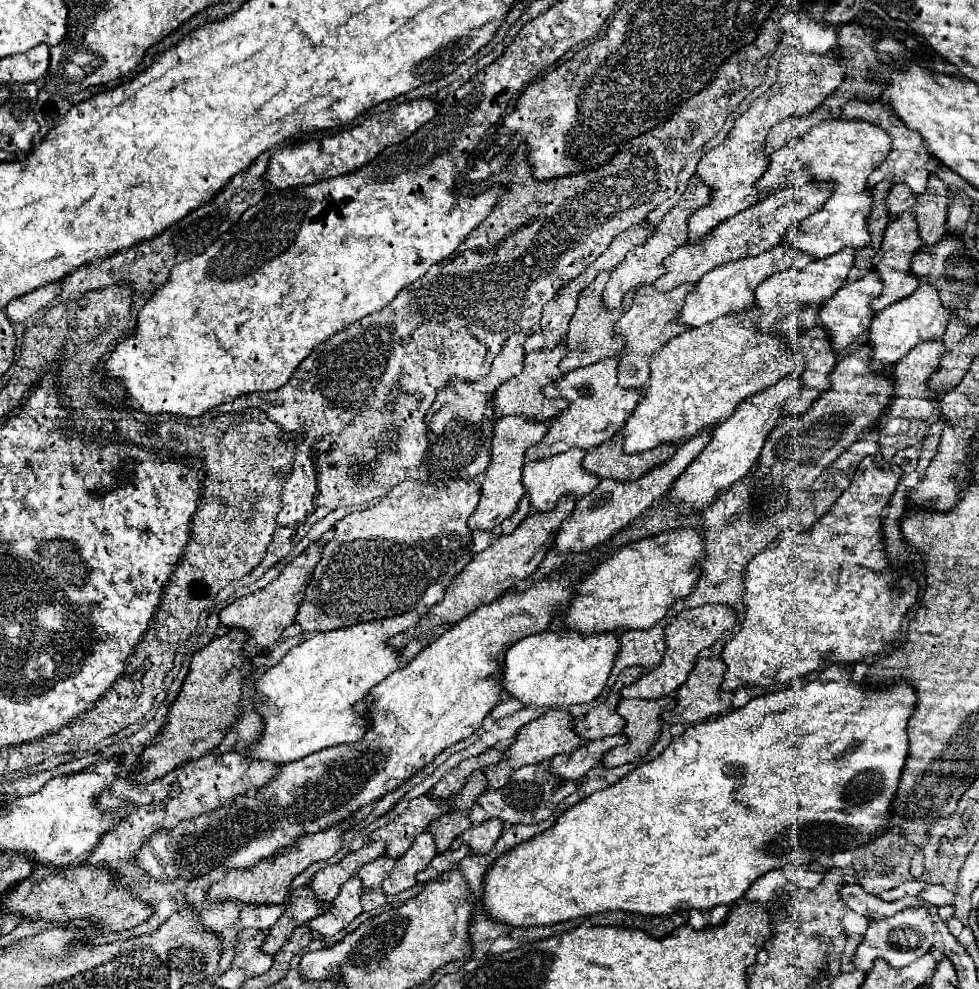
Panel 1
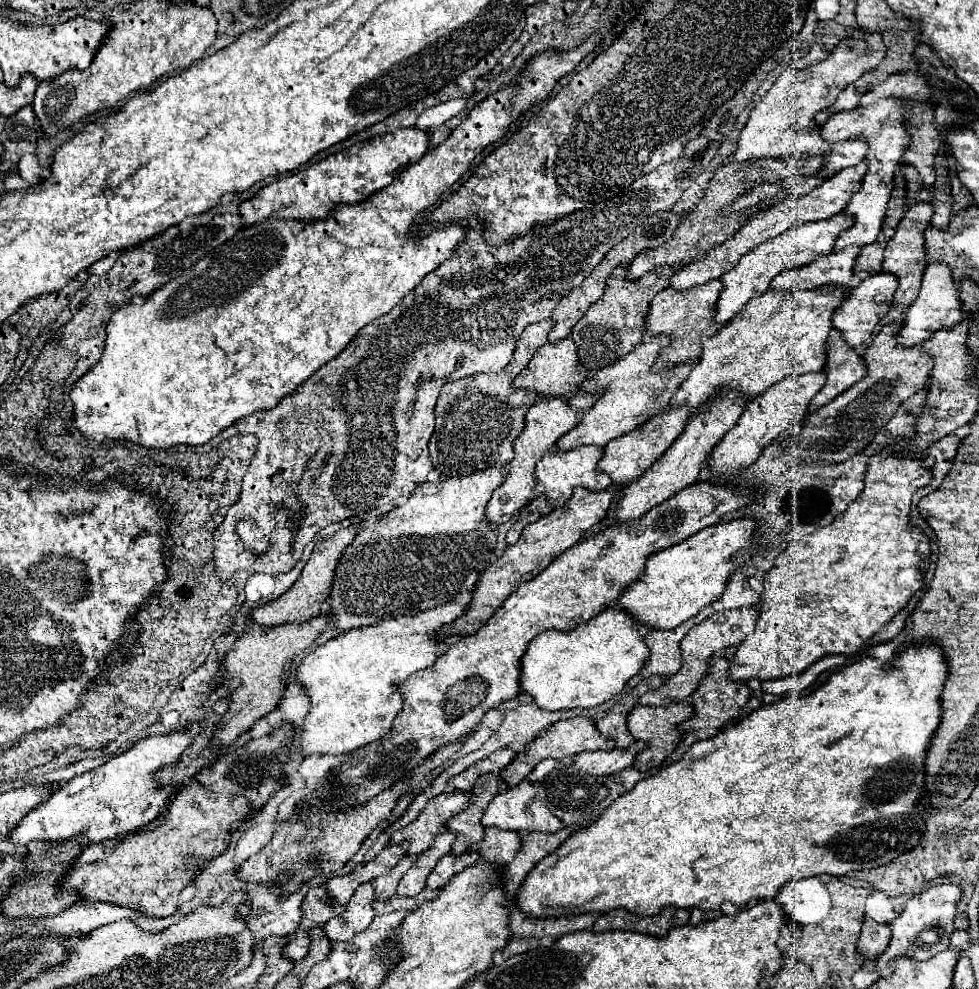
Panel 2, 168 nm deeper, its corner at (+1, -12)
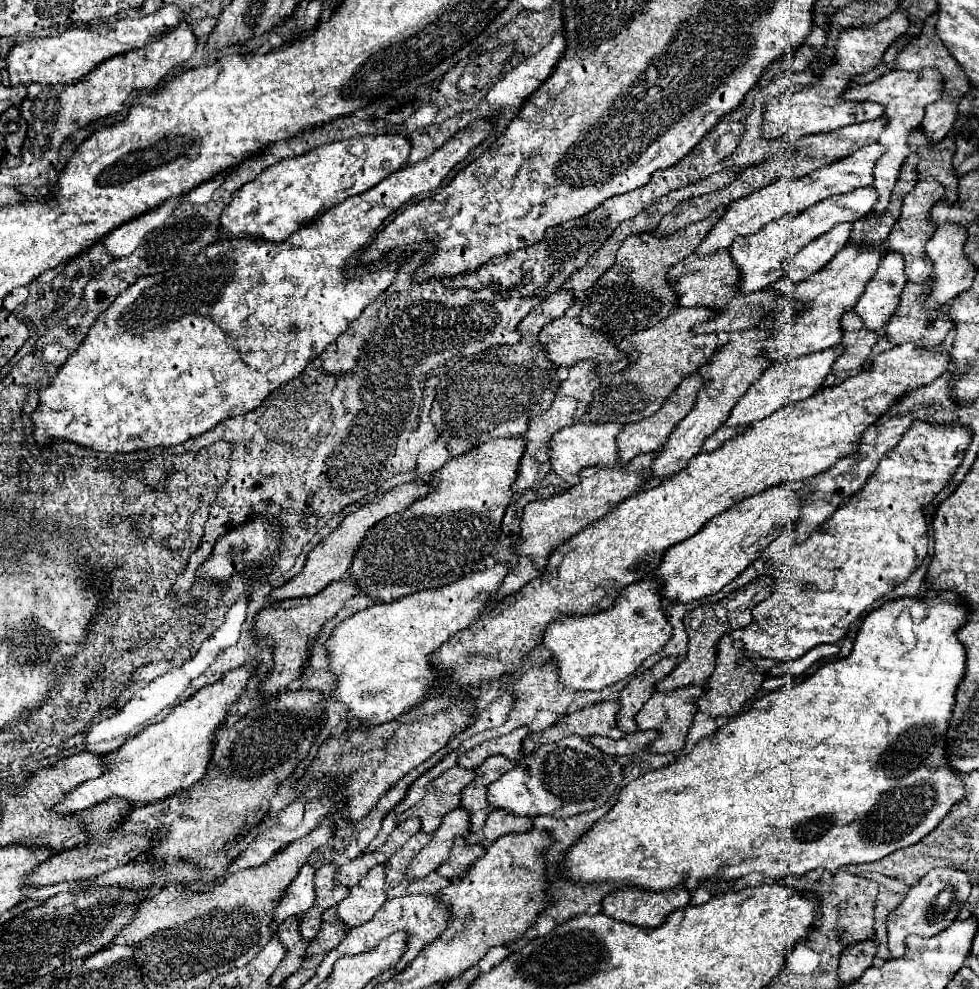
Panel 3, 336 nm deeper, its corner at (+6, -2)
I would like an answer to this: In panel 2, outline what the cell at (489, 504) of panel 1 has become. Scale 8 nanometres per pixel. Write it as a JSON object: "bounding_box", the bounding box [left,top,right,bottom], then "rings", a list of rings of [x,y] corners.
{"bounding_box":[486,398,580,524],"rings":[[[548,398],[548,400],[540,400],[536,402],[528,414],[526,414],[526,426],[522,430],[522,434],[516,438],[514,442],[514,452],[516,458],[506,464],[508,472],[506,472],[506,480],[502,486],[498,486],[498,490],[494,490],[488,508],[486,508],[486,520],[494,522],[494,524],[502,524],[506,520],[510,520],[512,514],[518,512],[520,504],[528,504],[528,500],[534,496],[534,488],[538,484],[536,480],[536,460],[540,460],[544,456],[544,452],[552,450],[552,446],[556,444],[556,440],[560,436],[564,436],[568,430],[572,430],[580,420],[578,420],[578,410],[568,402],[568,398]]]}

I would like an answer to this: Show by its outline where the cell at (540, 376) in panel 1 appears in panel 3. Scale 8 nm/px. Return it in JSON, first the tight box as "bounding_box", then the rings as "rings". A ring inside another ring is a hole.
{"bounding_box":[539,316,629,378],"rings":[[[563,316],[563,318],[557,318],[557,320],[549,322],[541,330],[541,334],[539,334],[539,344],[541,344],[541,348],[545,348],[551,364],[553,366],[557,364],[557,368],[561,368],[561,366],[563,368],[571,368],[577,362],[593,360],[599,378],[613,376],[614,373],[625,368],[625,362],[629,362],[627,356],[625,356],[625,352],[619,352],[619,342],[613,342],[613,338],[609,334],[603,336],[601,332],[593,332],[591,328],[583,326],[579,322],[579,318],[567,318],[567,316]],[[613,362],[615,362],[616,370],[613,369]],[[613,370],[615,371],[613,372]]]}

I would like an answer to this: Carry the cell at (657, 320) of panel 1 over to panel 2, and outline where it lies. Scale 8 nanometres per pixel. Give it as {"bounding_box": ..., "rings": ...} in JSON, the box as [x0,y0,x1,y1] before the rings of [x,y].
{"bounding_box":[644,280,722,370],"rings":[[[714,280],[714,282],[706,282],[702,286],[694,286],[688,290],[666,288],[654,296],[654,300],[650,304],[650,312],[646,316],[644,334],[646,336],[656,336],[656,334],[670,334],[672,336],[672,344],[666,346],[658,356],[656,370],[662,370],[672,364],[682,364],[682,362],[694,360],[698,354],[702,354],[702,340],[720,330],[720,324],[714,322],[716,302],[718,302],[720,292],[722,292],[722,282]]]}

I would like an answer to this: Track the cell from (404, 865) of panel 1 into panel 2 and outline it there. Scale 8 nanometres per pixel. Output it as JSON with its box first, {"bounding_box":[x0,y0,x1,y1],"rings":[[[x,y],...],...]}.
{"bounding_box":[398,830,456,896],"rings":[[[444,830],[436,840],[434,844],[414,862],[414,866],[404,874],[404,878],[400,880],[398,884],[398,894],[400,896],[416,896],[424,890],[426,886],[426,878],[428,874],[434,870],[436,862],[450,852],[452,844],[456,840],[456,834],[452,830]]]}

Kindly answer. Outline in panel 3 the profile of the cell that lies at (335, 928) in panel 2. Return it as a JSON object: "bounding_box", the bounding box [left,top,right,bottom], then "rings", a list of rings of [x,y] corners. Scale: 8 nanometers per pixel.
{"bounding_box":[337,866,385,926],"rings":[[[375,866],[373,870],[367,872],[367,876],[359,882],[359,886],[353,886],[349,890],[349,896],[339,902],[337,906],[337,916],[343,920],[345,926],[361,926],[367,920],[373,918],[373,914],[383,906],[385,892],[383,892],[383,882],[385,882],[385,868]]]}

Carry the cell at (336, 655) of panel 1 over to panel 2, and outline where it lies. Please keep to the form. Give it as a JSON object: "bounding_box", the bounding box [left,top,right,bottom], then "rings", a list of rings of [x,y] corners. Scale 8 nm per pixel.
{"bounding_box":[298,602,466,754],"rings":[[[446,602],[442,606],[424,610],[414,616],[400,616],[400,618],[386,618],[384,622],[348,630],[326,644],[318,646],[312,654],[308,654],[302,664],[298,666],[298,682],[302,682],[310,696],[310,714],[304,720],[304,730],[300,736],[300,748],[308,754],[346,754],[354,752],[374,740],[380,740],[384,734],[390,732],[392,720],[402,710],[404,698],[400,692],[400,686],[404,680],[436,662],[436,658],[442,654],[438,632],[442,626],[452,624],[456,618],[464,614],[466,606],[456,602]]]}

